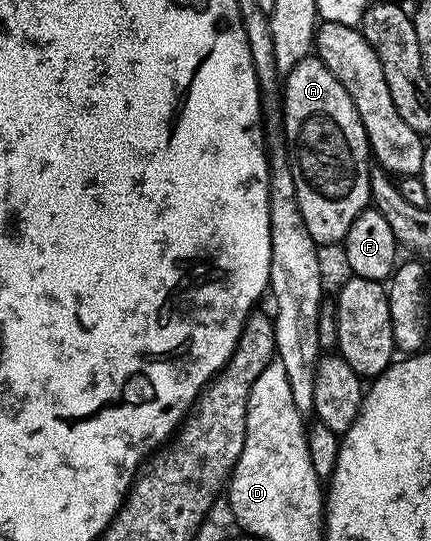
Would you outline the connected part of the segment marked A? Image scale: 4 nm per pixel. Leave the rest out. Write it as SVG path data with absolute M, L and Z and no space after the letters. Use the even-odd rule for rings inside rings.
M310 55L295 63L295 67L284 74L283 121L284 117L283 144L293 172L293 182L303 223L307 223L307 231L311 239L319 247L333 245L336 241L337 244L344 242L351 223L355 223L359 214L371 205L369 196L371 154L365 128L359 119L359 111L355 111L355 103L351 95L347 95L343 83L339 83L339 79L331 75L331 71L316 55Z

